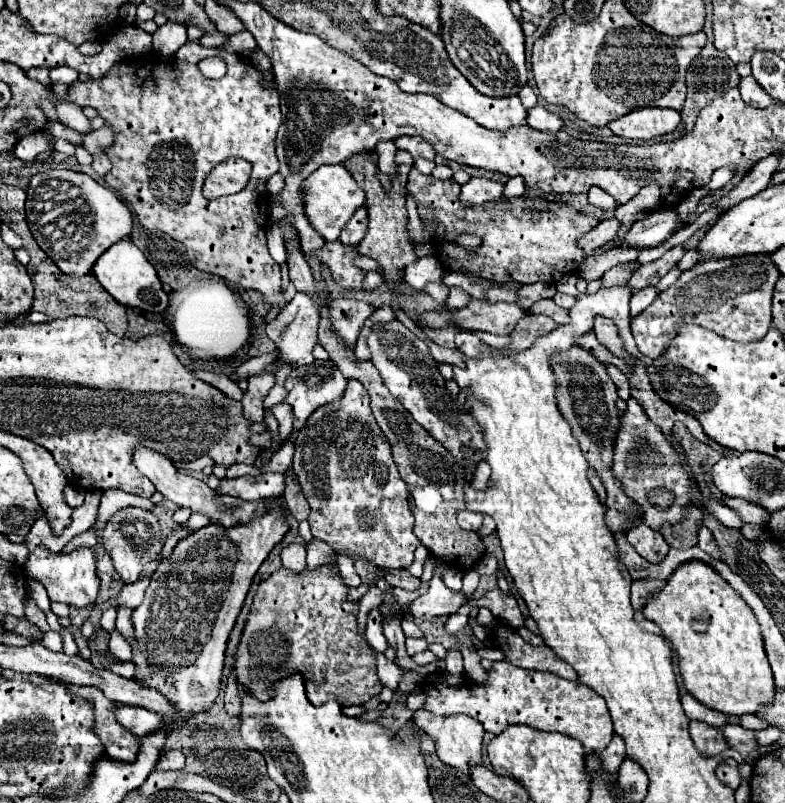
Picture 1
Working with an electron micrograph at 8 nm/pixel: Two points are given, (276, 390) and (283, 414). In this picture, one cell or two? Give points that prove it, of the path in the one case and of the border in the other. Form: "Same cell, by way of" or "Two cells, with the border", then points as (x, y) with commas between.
Two cells, with the border (270, 410), (276, 404), (279, 404), (280, 402), (284, 401)

